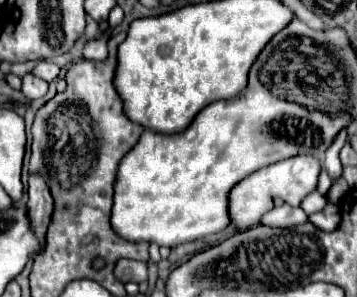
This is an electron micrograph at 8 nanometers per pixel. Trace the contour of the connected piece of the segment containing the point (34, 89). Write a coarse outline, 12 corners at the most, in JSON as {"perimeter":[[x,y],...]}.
{"perimeter":[[32,72],[22,76],[22,94],[28,100],[44,96],[48,82]]}

